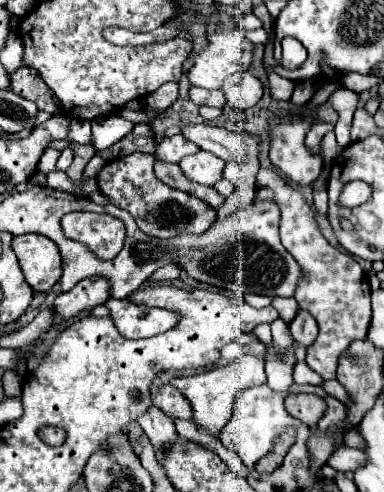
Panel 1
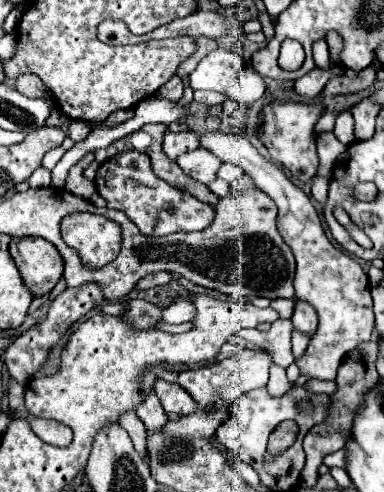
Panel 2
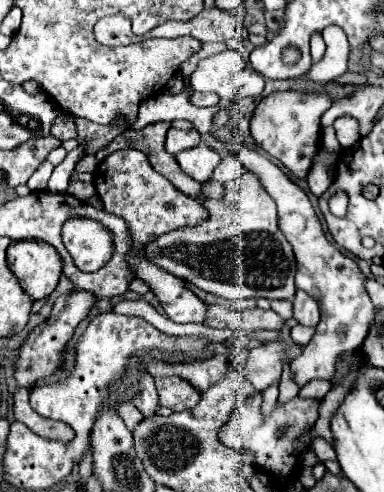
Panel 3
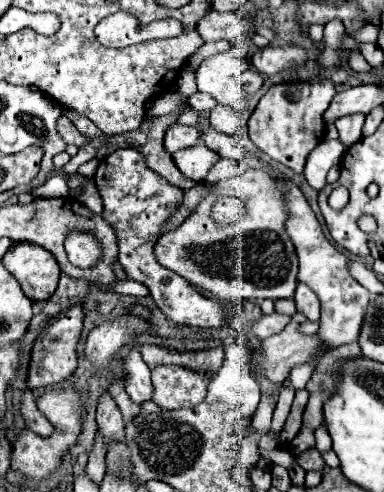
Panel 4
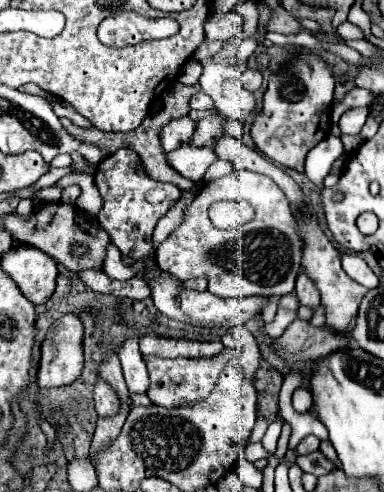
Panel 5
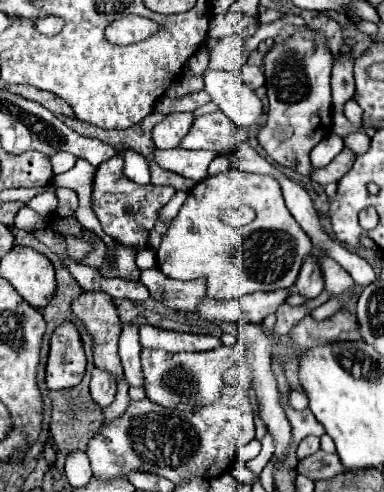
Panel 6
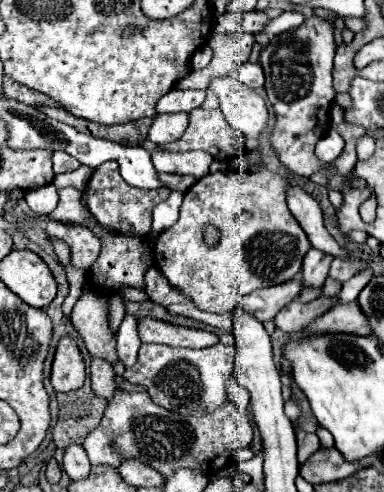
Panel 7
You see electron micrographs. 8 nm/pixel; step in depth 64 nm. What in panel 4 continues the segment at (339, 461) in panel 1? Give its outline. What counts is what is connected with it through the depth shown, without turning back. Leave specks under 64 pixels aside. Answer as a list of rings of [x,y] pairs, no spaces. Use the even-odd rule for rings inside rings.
[[[320,426],[320,428],[316,430],[316,450],[318,450],[320,454],[326,454],[326,452],[330,452],[330,448],[332,448],[330,436],[328,436],[326,428]]]

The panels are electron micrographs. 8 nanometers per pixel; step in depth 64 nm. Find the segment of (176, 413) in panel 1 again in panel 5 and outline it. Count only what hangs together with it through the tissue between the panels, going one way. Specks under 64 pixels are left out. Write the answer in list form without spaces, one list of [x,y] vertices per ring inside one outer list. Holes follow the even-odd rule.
[[[224,348],[222,354],[208,360],[164,360],[164,358],[144,358],[150,372],[150,390],[146,392],[148,398],[162,408],[178,408],[178,406],[192,406],[196,402],[202,402],[214,388],[218,374],[224,368],[224,362],[228,362],[232,356],[232,350]]]

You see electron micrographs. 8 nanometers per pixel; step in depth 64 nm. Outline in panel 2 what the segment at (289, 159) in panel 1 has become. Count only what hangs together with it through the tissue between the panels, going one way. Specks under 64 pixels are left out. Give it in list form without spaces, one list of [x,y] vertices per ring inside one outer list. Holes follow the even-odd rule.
[[[274,102],[266,104],[260,112],[260,140],[270,152],[270,158],[284,166],[294,180],[298,182],[310,182],[312,176],[318,172],[318,154],[316,154],[316,142],[314,142],[314,124],[318,122],[320,114],[324,112],[324,106],[320,104],[288,104],[288,102]]]

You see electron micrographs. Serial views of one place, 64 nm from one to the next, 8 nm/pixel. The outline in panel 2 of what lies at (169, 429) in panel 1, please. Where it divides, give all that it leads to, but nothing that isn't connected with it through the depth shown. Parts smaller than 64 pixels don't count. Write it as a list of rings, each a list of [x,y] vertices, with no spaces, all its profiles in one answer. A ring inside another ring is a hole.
[[[148,394],[146,396],[146,400],[138,408],[136,416],[144,422],[144,426],[146,426],[148,432],[162,432],[164,426],[168,424],[168,414],[160,406],[160,400],[156,398],[156,394]]]

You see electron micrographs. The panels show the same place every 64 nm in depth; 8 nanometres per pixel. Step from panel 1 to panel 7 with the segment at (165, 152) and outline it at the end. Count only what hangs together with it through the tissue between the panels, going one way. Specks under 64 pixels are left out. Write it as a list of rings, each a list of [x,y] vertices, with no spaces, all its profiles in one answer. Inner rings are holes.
[[[182,112],[180,114],[158,114],[154,118],[154,124],[150,126],[148,138],[158,146],[176,142],[188,128],[188,122],[190,122],[190,116]]]

